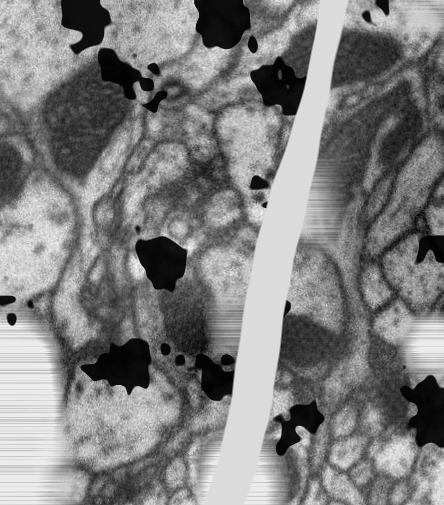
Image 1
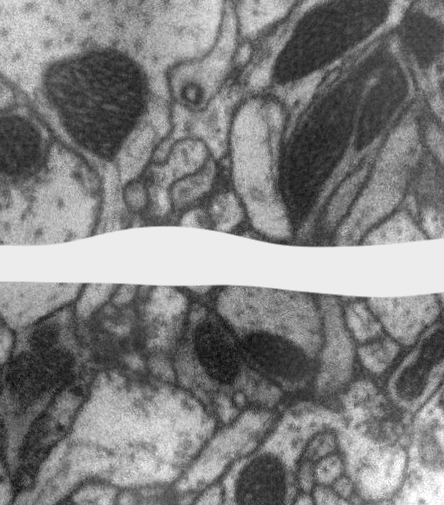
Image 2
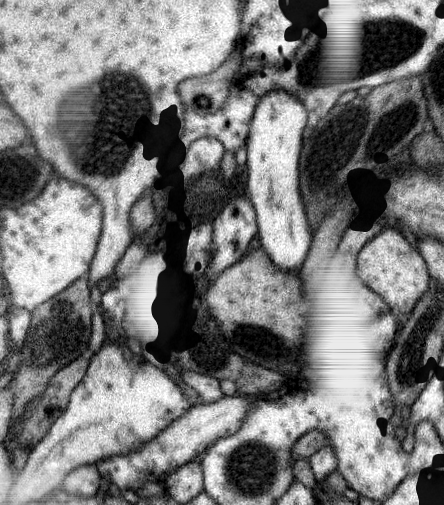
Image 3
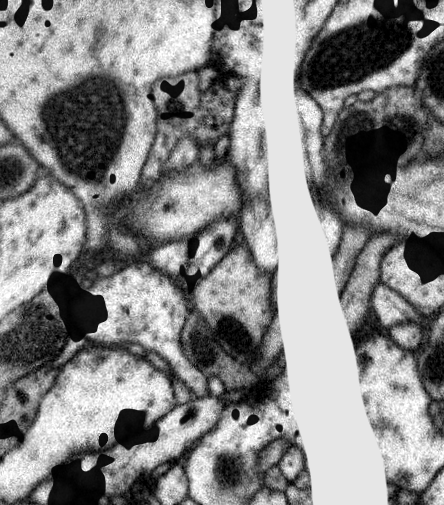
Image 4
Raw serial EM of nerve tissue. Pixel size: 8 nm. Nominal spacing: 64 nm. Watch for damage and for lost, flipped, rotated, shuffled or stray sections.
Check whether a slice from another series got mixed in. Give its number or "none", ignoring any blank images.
none

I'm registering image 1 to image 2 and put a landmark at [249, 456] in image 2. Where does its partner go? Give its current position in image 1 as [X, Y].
[214, 433]

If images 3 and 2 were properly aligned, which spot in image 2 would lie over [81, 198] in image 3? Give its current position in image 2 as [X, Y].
[79, 172]

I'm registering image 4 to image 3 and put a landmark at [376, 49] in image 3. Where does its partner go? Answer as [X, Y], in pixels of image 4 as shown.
[366, 49]

